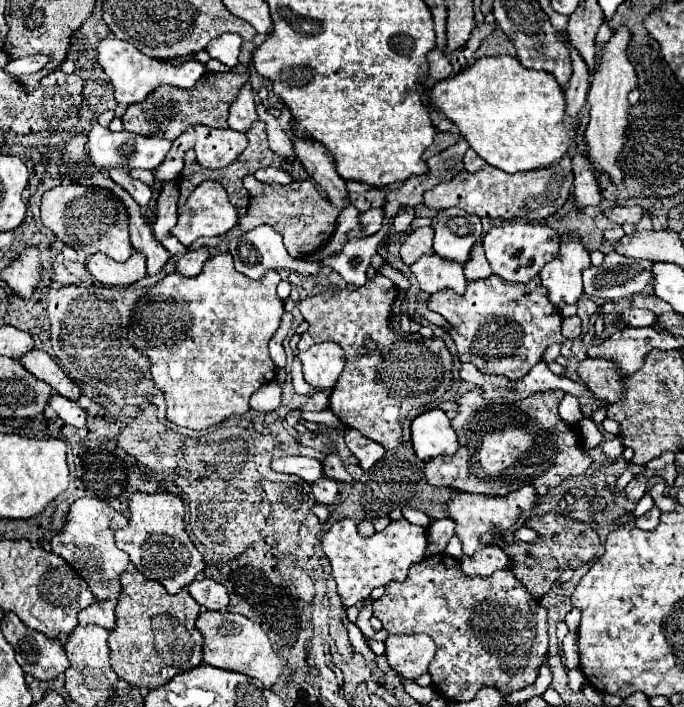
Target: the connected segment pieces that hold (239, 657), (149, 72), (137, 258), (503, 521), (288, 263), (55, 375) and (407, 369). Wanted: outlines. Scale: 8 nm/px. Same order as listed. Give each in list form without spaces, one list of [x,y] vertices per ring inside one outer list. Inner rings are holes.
[[[202,611],[196,619],[196,627],[198,627],[198,631],[202,631],[202,637],[204,637],[202,649],[204,649],[204,663],[206,665],[244,673],[248,677],[260,679],[266,689],[270,689],[276,683],[282,667],[286,665],[286,661],[272,651],[270,639],[260,629],[260,625],[252,623],[250,619],[246,619],[238,613]]]
[[[106,37],[98,43],[96,61],[100,63],[102,71],[106,73],[106,77],[110,79],[110,83],[114,87],[116,103],[124,105],[124,107],[142,103],[142,99],[146,99],[146,95],[150,95],[160,85],[170,85],[170,87],[178,87],[178,89],[192,87],[192,63],[188,63],[188,61],[194,61],[194,59],[186,59],[180,65],[170,63],[170,61],[158,61],[158,59],[142,55],[134,45],[114,39],[114,37]]]
[[[136,251],[126,261],[114,261],[108,255],[94,253],[86,259],[86,269],[96,281],[104,285],[124,287],[140,281],[146,275],[146,259]]]
[[[526,485],[514,493],[508,493],[506,497],[486,497],[486,495],[472,495],[472,493],[456,493],[456,499],[448,501],[448,509],[450,509],[450,519],[456,523],[456,535],[462,541],[464,553],[472,555],[478,549],[490,547],[484,545],[480,541],[480,535],[484,533],[492,533],[496,539],[504,537],[504,531],[514,527],[520,513],[530,509],[532,505],[536,505],[536,491],[534,487]]]
[[[266,225],[252,229],[250,233],[244,233],[240,237],[232,237],[230,255],[234,257],[236,271],[240,271],[242,275],[246,275],[250,279],[260,279],[268,269],[294,269],[295,272],[306,277],[317,275],[320,271],[320,261],[311,262],[303,258],[290,257],[282,243],[282,235],[278,235],[272,227],[266,227]]]
[[[32,349],[26,355],[22,355],[18,361],[24,365],[24,369],[28,373],[32,373],[36,379],[48,383],[62,397],[76,401],[82,395],[82,389],[66,377],[66,373],[58,367],[58,363],[48,353]]]
[[[376,273],[374,279],[368,279],[366,285],[354,293],[330,285],[314,297],[308,295],[298,305],[310,325],[300,337],[298,351],[306,351],[314,343],[334,341],[346,353],[346,367],[340,375],[340,383],[336,383],[330,395],[332,413],[384,449],[396,449],[400,445],[404,419],[438,407],[444,391],[452,383],[452,355],[444,341],[436,337],[422,339],[420,335],[408,335],[388,327],[390,305],[396,295],[396,285]],[[364,339],[374,339],[378,351],[368,351]]]

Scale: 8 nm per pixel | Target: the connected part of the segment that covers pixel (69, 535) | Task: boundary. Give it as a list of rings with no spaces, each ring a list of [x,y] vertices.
[[[82,497],[72,503],[66,513],[66,523],[62,531],[50,541],[52,551],[66,559],[74,571],[88,583],[96,599],[118,599],[120,597],[120,573],[126,571],[130,563],[128,555],[120,551],[114,543],[114,531],[128,525],[128,519],[112,509],[108,503],[96,497]]]

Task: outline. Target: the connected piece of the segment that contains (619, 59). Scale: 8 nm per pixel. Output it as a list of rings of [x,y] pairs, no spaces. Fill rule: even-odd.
[[[620,27],[612,39],[602,49],[602,59],[596,65],[594,81],[590,85],[588,103],[590,103],[590,123],[586,129],[586,143],[588,143],[588,155],[592,163],[598,163],[602,171],[606,171],[614,183],[620,183],[624,179],[624,173],[616,167],[618,153],[622,151],[626,127],[628,127],[628,93],[638,87],[638,77],[634,73],[634,67],[630,65],[626,57],[626,47],[630,41],[630,31],[626,27]]]

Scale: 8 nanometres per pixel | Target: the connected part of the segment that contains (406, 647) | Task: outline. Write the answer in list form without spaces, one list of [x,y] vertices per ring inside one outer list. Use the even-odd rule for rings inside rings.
[[[390,635],[386,641],[388,665],[406,679],[418,679],[428,673],[436,645],[430,635]]]

